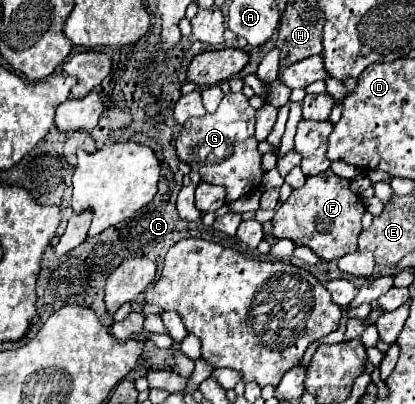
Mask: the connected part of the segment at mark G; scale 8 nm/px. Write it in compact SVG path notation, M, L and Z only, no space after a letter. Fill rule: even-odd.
M230 92L222 98L216 112L184 122L176 138L178 158L196 170L204 182L224 186L226 202L252 192L262 180L262 154L258 152L258 142L254 138L254 112L256 110L248 104L248 98L242 92Z

